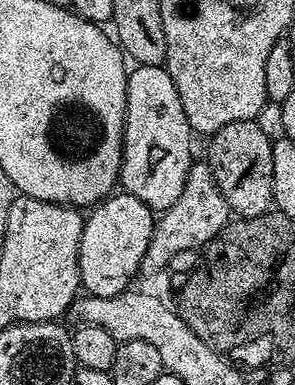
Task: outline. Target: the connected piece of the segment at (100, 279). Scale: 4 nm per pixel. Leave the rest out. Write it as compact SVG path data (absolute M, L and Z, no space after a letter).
M114 192L85 215L78 253L78 280L92 297L116 297L131 289L130 281L139 277L144 252L148 252L156 221L155 211L135 194Z

